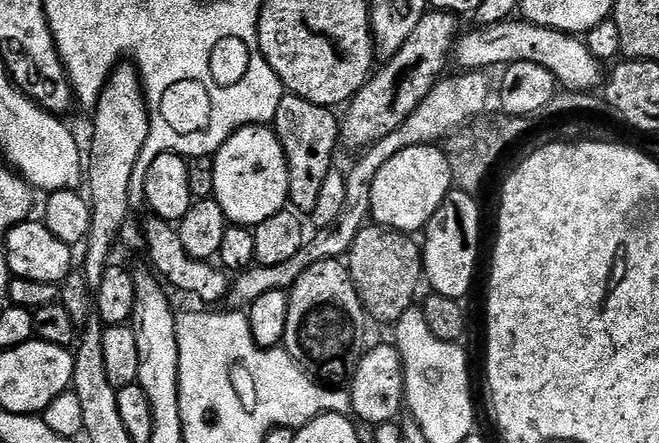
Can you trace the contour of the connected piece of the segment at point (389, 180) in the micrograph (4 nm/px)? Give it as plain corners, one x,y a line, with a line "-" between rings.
431,144
404,149
378,170
367,198
371,219
377,225
407,234
429,227
432,216
449,199
448,191
454,188
448,157
438,149

